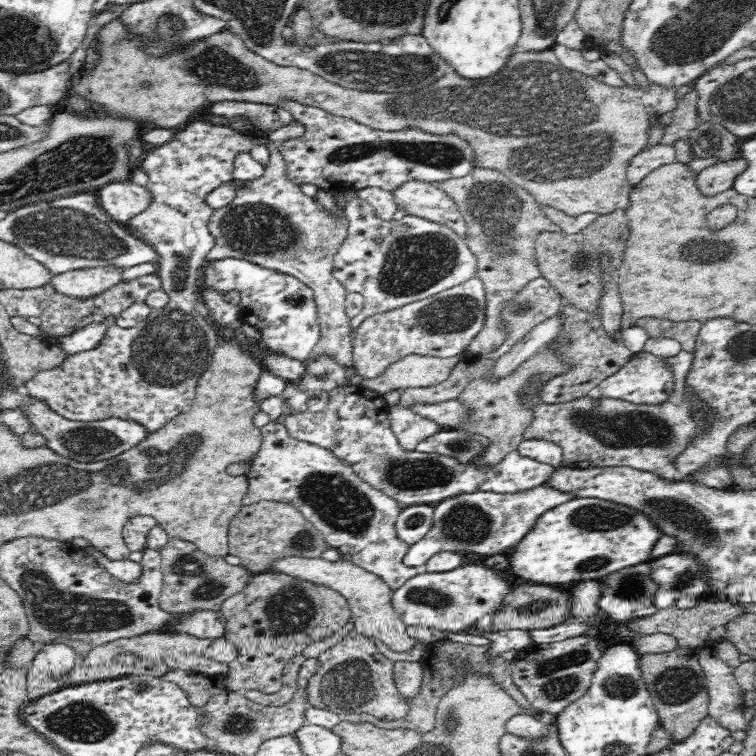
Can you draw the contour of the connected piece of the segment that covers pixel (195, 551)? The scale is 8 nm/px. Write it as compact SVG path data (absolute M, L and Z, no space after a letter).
M172 539L166 547L158 550L163 571L163 588L159 603L170 614L207 610L219 613L222 603L240 592L252 577L252 573L240 565L228 564L224 557L204 554L190 542Z

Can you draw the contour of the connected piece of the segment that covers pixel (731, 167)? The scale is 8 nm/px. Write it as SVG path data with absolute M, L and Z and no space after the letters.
M748 160L720 161L696 174L696 185L704 195L715 195L734 186L734 178L748 168Z

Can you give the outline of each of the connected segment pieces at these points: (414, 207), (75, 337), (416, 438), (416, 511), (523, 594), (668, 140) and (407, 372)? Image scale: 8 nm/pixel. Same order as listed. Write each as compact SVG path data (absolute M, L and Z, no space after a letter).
M410 180L392 190L392 193L398 209L405 210L408 215L439 222L466 237L468 225L464 216L438 184Z
M108 317L100 324L88 324L82 330L78 330L78 332L74 332L70 336L62 337L60 347L69 355L92 350L92 348L100 345L109 329L115 326L116 320L117 317Z
M398 404L390 405L387 411L391 424L390 430L398 439L402 449L414 451L424 438L444 429L433 420L428 420L409 408L401 408Z
M433 505L403 506L395 522L398 537L409 546L426 536L434 524Z
M540 583L518 584L504 599L503 606L493 614L491 630L536 630L548 628L560 624L569 617L569 594L564 591L555 590L552 585Z
M694 89L679 100L676 110L672 111L673 120L664 128L664 135L659 142L674 145L679 138L687 138L689 132L694 130L698 120L698 91Z
M408 354L390 364L380 376L363 380L362 386L372 390L374 395L382 396L397 388L434 386L448 380L450 372L463 357L464 355L440 358Z

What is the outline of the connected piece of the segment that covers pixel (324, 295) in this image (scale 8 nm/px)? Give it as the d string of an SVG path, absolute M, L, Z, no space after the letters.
M249 136L257 144L266 144L270 150L269 162L264 174L245 181L245 187L237 190L233 204L214 209L208 229L216 244L208 252L208 261L221 258L238 258L258 266L294 276L306 284L315 297L318 308L321 338L309 358L320 356L333 358L345 369L355 366L352 356L353 327L346 315L346 288L333 276L334 254L348 236L348 219L345 213L330 213L314 198L302 193L300 187L285 178L285 162L278 145L267 137Z

